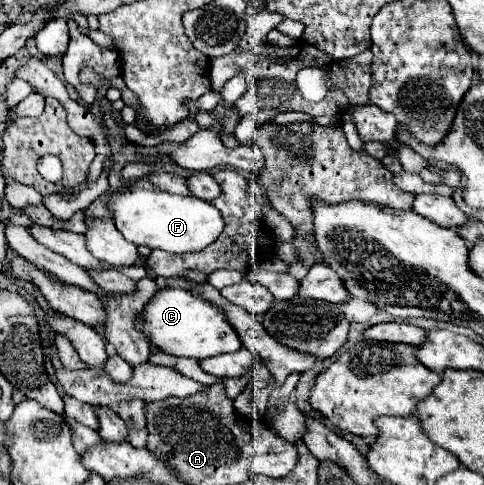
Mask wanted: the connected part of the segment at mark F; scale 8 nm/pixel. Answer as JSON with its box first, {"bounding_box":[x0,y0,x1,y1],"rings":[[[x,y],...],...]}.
{"bounding_box":[109,178,223,254],"rings":[[[137,178],[133,186],[129,184],[125,190],[119,190],[109,196],[109,210],[113,214],[113,222],[117,230],[135,246],[149,246],[167,250],[173,254],[197,252],[217,240],[223,232],[221,212],[193,196],[177,196],[155,188],[149,180]]]}

